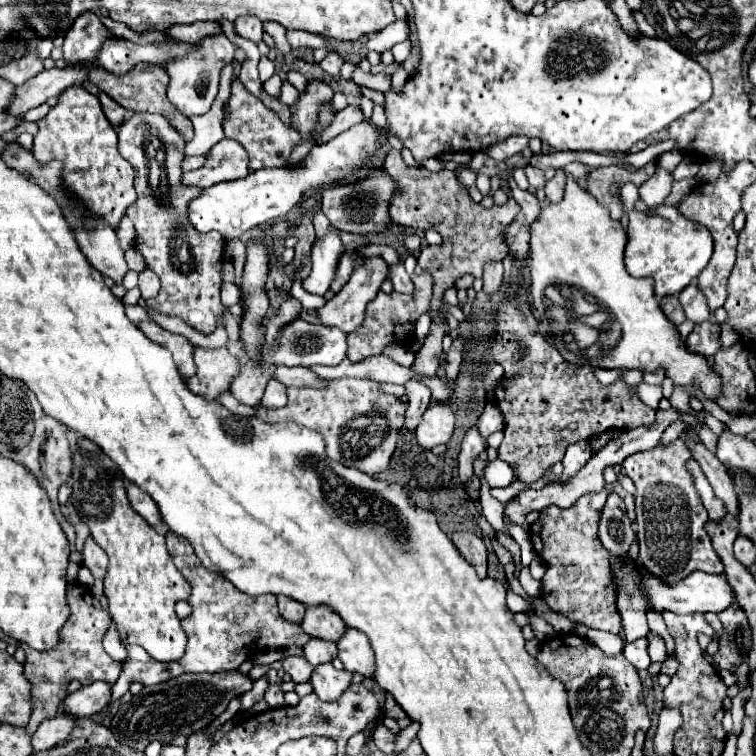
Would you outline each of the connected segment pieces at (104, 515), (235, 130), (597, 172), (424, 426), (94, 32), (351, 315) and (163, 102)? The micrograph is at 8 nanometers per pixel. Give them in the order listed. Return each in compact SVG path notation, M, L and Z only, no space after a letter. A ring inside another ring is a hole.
M80 439L72 455L70 503L90 527L94 541L110 557L108 573L104 577L104 593L122 643L144 647L156 661L184 657L186 635L174 613L174 605L180 599L188 599L190 585L174 565L164 535L132 511L124 491L122 471L100 451L100 447L96 447L96 443L90 443L90 439Z
M232 79L232 91L228 97L228 111L224 113L222 127L224 127L226 137L234 137L238 143L244 145L244 149L248 151L248 157L250 157L252 171L264 169L264 167L280 167L280 165L288 163L290 153L302 141L302 135L298 135L298 131L294 131L292 127L282 123L278 113L272 111L270 107L266 107L256 95L252 95L240 83L240 79Z
M652 159L650 163L646 163L642 169L636 171L628 171L628 169L620 169L620 167L598 167L592 169L588 173L588 181L586 181L586 191L602 205L608 207L612 219L620 219L622 217L622 203L618 199L616 193L612 193L612 185L624 185L624 183L634 183L634 185L642 185L644 181L648 181L656 171L656 159Z
M436 403L430 405L422 415L420 425L414 431L416 443L420 449L432 449L434 445L448 443L454 431L454 411L448 405Z
M84 11L72 23L72 27L64 35L64 59L66 63L88 63L96 57L96 51L104 43L104 39L112 37L112 33L102 25L100 17L92 11Z
M370 257L364 267L356 267L350 281L318 309L320 321L328 327L334 325L340 331L356 331L364 321L366 303L376 297L386 273L388 265L382 257Z
M136 67L128 73L128 79L116 79L110 83L100 83L100 89L106 91L116 103L120 103L124 109L128 111L150 111L150 113L160 113L164 117L168 117L174 127L184 135L186 141L192 139L194 131L192 131L192 123L190 119L186 119L182 113L178 113L166 99L166 87L168 87L168 73L162 67Z

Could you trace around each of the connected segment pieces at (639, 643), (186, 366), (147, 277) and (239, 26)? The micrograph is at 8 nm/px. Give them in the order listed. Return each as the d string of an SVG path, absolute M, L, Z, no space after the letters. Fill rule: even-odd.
M646 637L628 643L628 645L624 647L622 653L624 653L624 657L628 659L628 663L632 663L638 671L640 671L640 669L646 669L646 667L650 665L650 657L648 657L648 641L646 641Z
M142 321L140 331L154 343L158 343L160 347L166 347L168 351L172 351L174 355L174 363L182 375L184 381L188 381L194 373L196 373L196 363L194 363L194 347L192 343L176 333L170 333L166 329L162 329L158 323L154 321Z
M144 269L144 271L138 275L138 287L140 287L144 299L156 297L158 291L160 291L160 279L158 279L158 275L156 275L154 271Z
M246 15L246 17L236 19L234 29L236 29L238 35L242 35L242 37L254 41L254 43L258 43L262 39L262 33L264 33L262 31L262 21L256 19L254 15Z

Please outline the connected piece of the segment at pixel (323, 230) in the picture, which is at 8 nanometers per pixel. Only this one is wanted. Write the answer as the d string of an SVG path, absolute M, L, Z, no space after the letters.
M322 211L314 213L314 219L312 219L312 223L314 223L314 229L316 229L316 235L318 235L318 239L320 239L320 235L326 235L326 233L330 231L330 223L328 223L328 219L324 217L324 213L322 213Z

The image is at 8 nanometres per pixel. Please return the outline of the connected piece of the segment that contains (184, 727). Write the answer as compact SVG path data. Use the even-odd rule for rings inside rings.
M238 671L216 675L188 673L154 687L146 687L142 693L132 695L126 703L122 703L122 743L134 747L136 751L144 751L150 741L160 741L166 745L176 735L188 737L190 733L210 725L222 711L226 711L232 697L250 689L252 681Z

